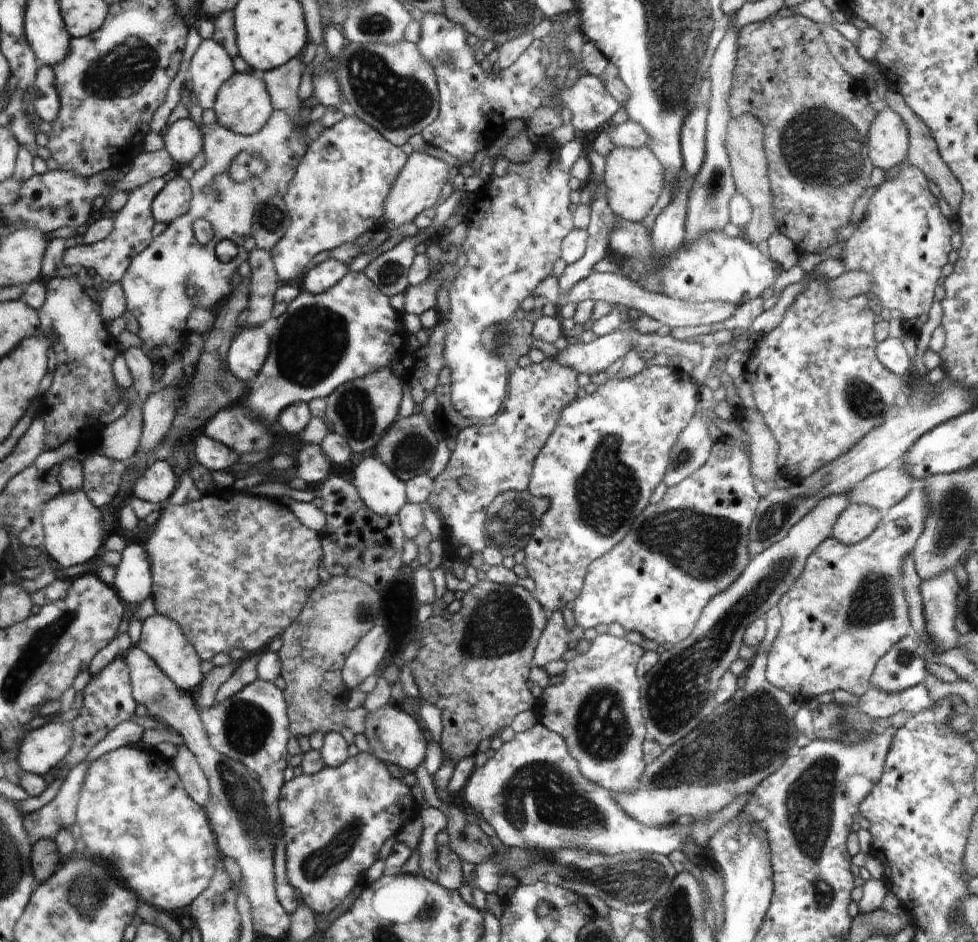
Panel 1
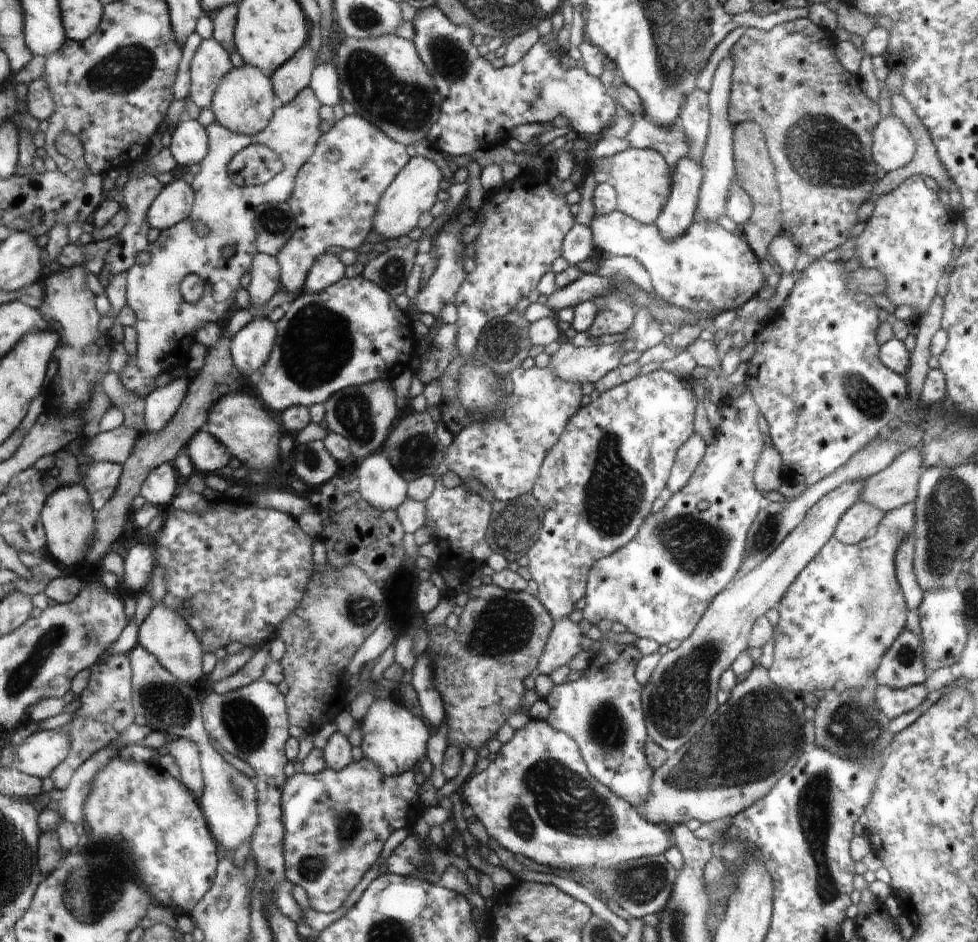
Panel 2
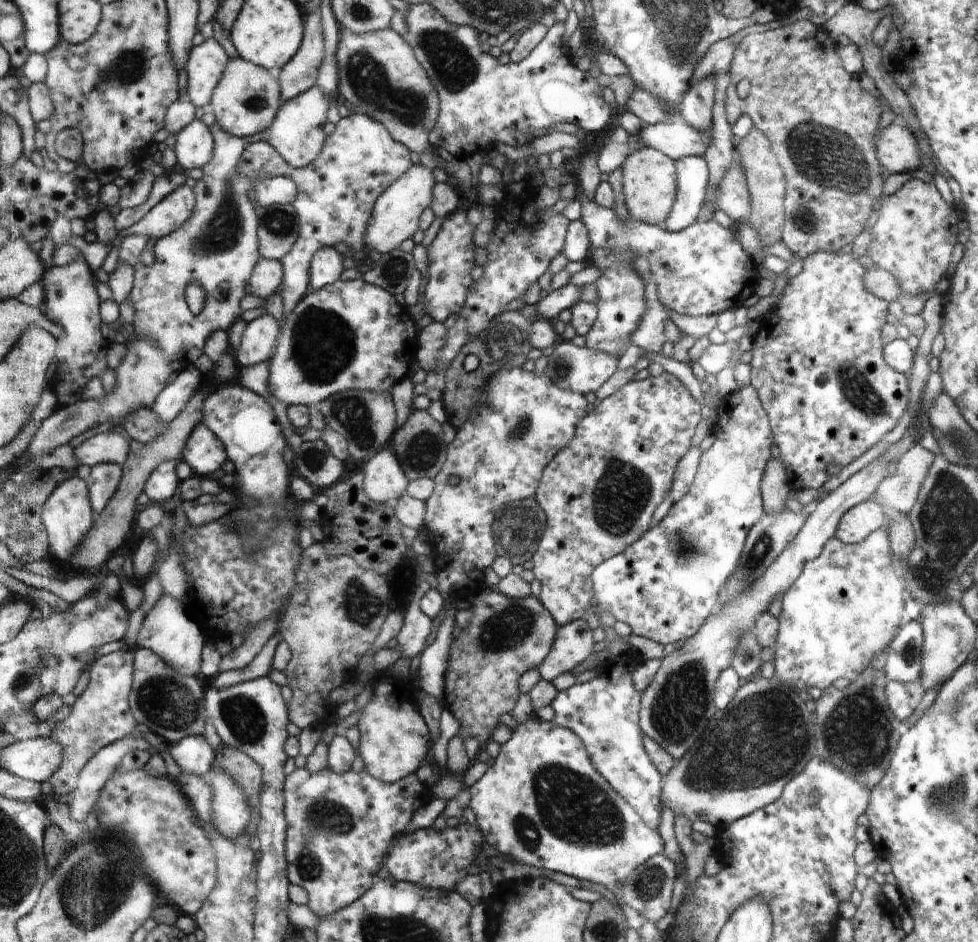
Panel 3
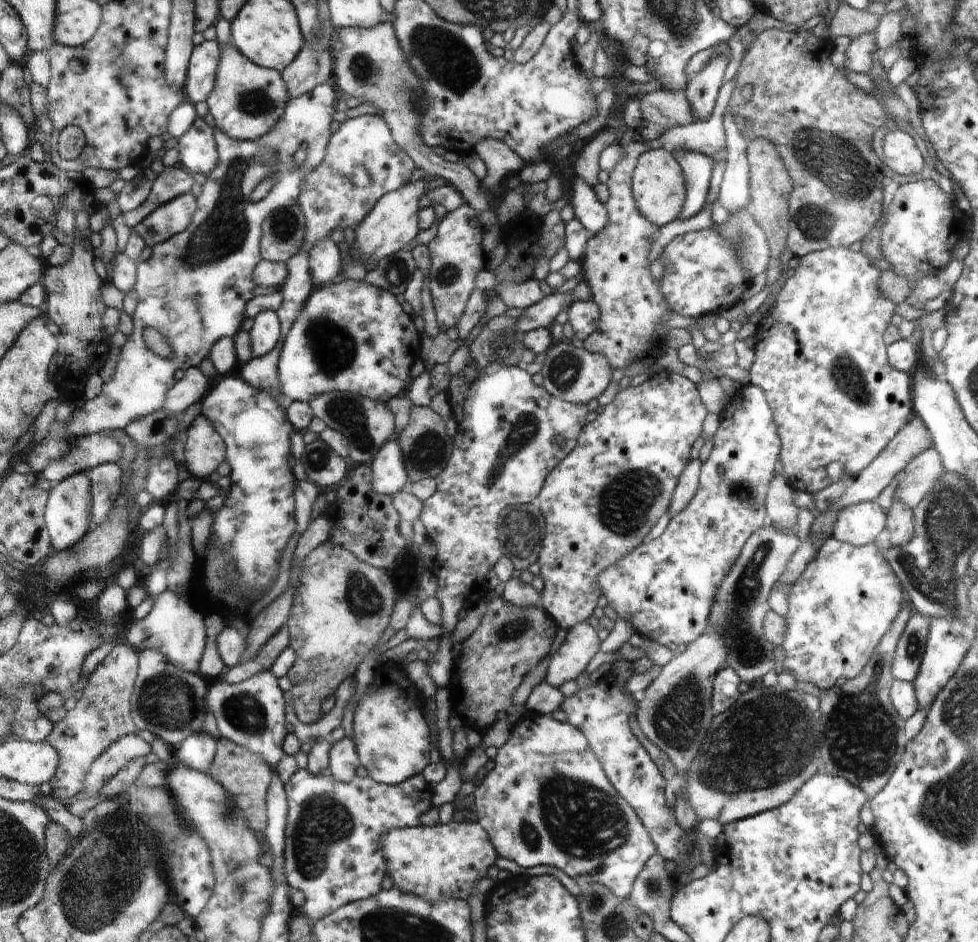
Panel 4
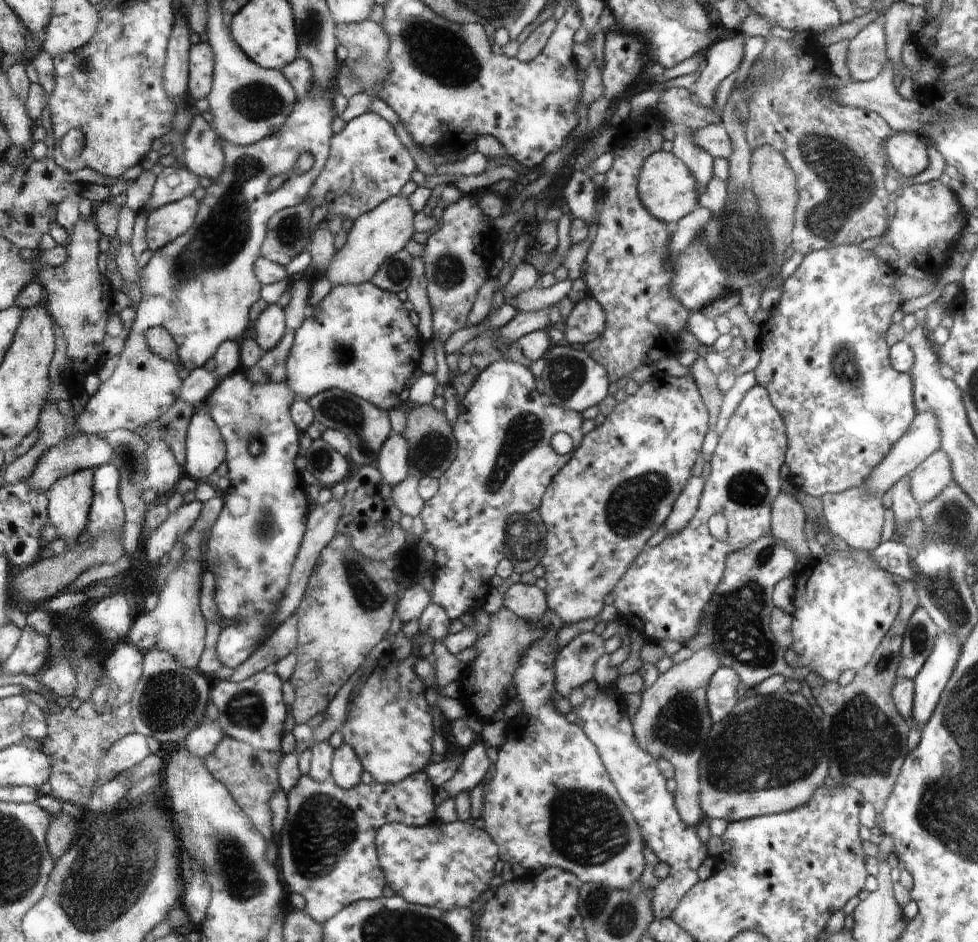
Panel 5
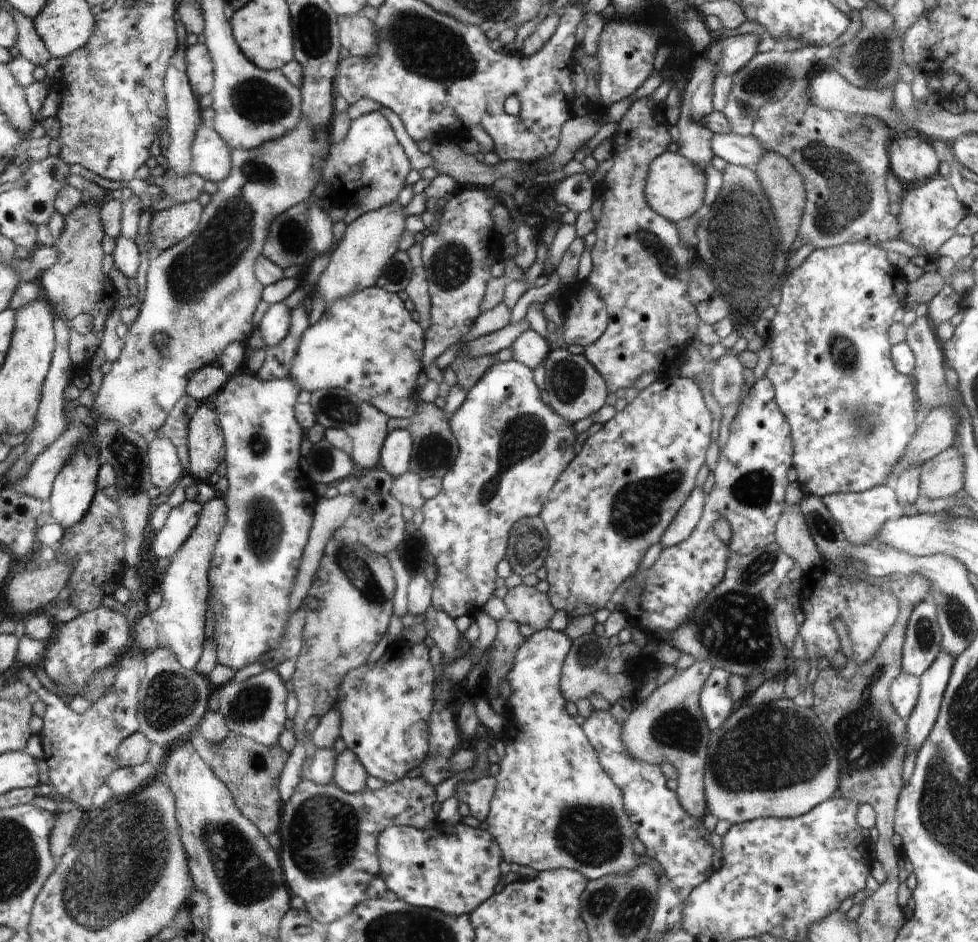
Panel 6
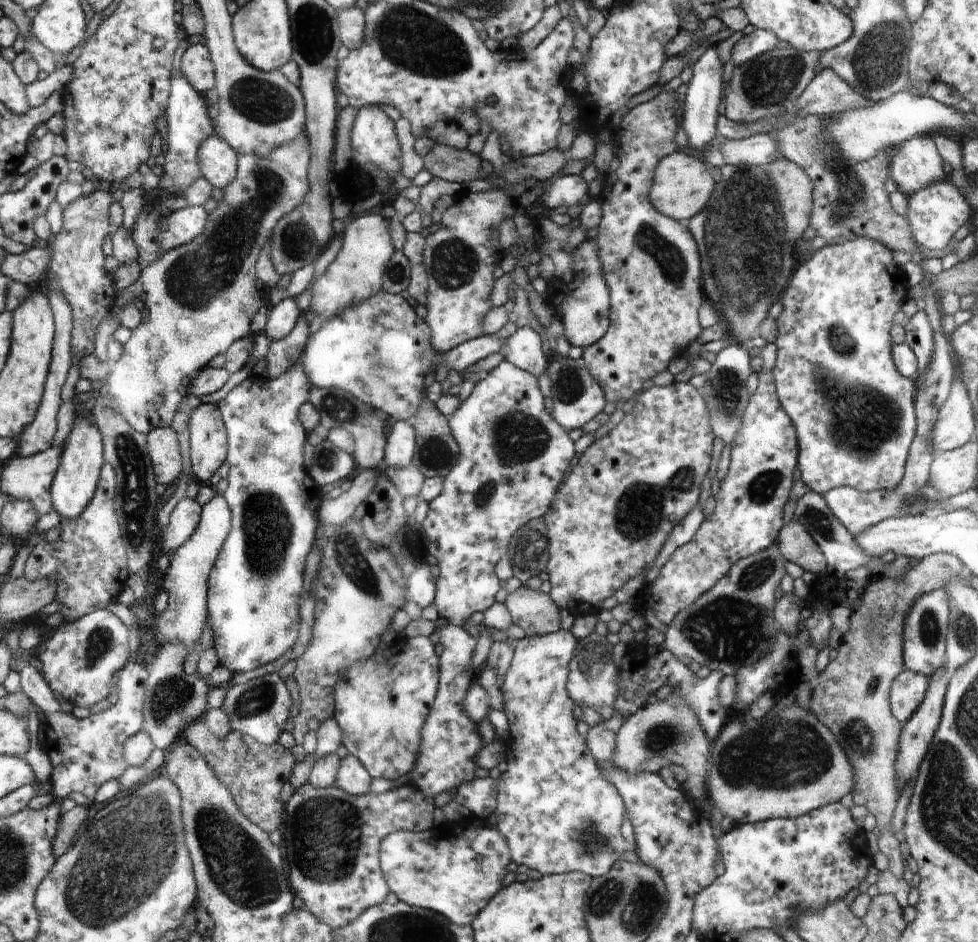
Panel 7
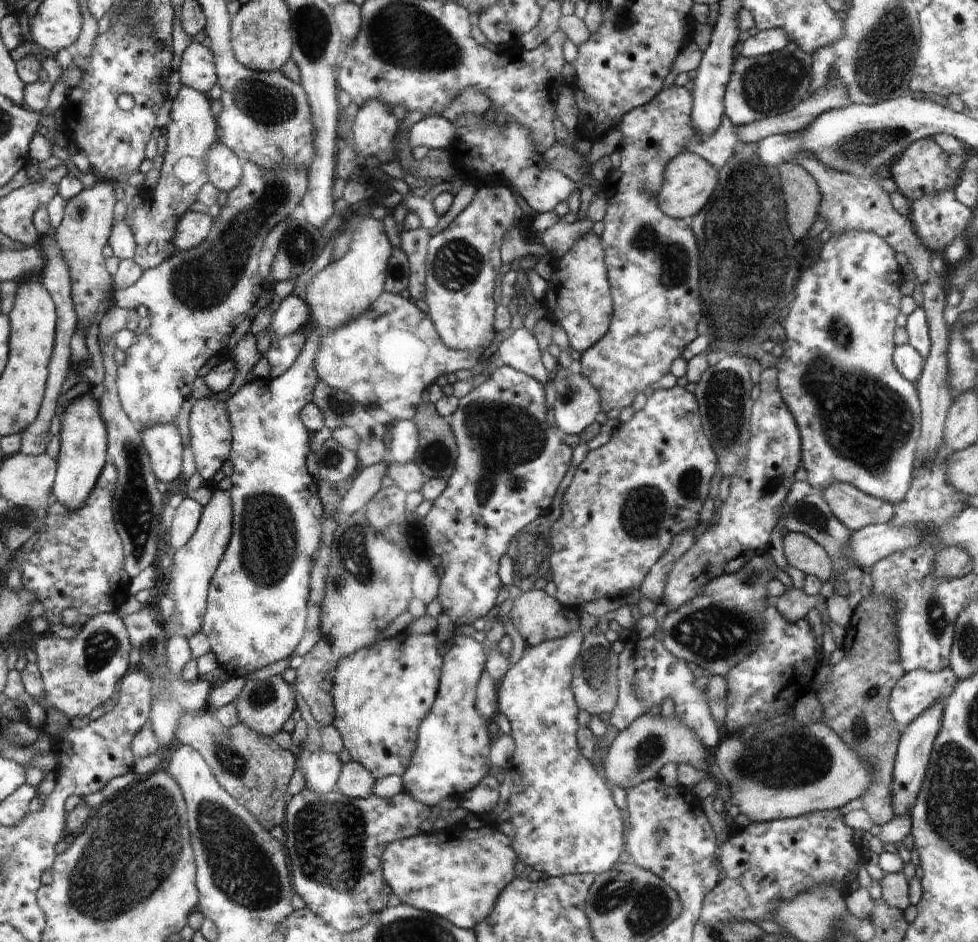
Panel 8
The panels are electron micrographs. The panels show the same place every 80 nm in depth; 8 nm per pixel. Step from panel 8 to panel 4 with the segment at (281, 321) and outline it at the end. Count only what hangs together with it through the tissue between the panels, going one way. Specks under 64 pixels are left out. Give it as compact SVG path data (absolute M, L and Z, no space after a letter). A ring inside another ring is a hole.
M260 312L254 318L249 335L253 359L271 352L281 338L281 324L276 312Z

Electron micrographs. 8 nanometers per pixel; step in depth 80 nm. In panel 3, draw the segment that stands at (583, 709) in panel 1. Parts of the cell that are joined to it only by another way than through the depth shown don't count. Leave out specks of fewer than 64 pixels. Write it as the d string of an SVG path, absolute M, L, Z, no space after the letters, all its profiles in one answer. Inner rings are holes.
M631 655L612 657L598 665L598 676L586 683L576 683L571 689L558 691L551 707L556 714L553 721L560 726L569 728L577 733L584 743L591 763L603 779L642 817L650 829L658 831L660 815L663 807L661 790L663 776L658 772L654 763L647 755L642 745L642 731L639 725L639 710L641 697L633 687L633 677L637 667L637 658Z

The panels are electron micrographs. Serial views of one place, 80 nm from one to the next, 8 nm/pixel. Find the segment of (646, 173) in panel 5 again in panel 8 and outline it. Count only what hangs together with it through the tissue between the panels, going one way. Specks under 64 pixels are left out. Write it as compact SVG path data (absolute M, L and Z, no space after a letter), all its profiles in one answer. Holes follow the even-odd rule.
M682 151L665 166L663 184L658 194L653 194L658 206L668 216L689 221L694 215L704 208L704 205L714 192L718 184L719 171L705 158L696 153Z

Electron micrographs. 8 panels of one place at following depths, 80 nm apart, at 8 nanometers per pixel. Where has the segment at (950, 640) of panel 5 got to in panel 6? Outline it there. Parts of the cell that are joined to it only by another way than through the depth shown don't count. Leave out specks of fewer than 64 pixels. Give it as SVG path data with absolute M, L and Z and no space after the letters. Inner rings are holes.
M943 650L920 677L919 697L907 720L906 740L909 752L917 751L932 732L948 686L954 659Z

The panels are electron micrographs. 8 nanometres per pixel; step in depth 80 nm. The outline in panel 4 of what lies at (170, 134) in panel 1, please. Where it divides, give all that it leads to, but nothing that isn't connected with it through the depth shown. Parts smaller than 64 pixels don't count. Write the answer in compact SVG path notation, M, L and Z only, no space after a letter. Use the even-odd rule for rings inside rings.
M197 117L192 127L178 139L181 162L192 174L210 174L218 164L218 151L213 128Z

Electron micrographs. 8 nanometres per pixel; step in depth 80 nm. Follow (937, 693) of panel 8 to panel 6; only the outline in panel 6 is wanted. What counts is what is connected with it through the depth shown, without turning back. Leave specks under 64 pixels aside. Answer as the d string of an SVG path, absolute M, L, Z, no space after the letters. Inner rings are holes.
M902 671L889 688L889 699L902 720L907 721L916 706L920 690L920 677Z

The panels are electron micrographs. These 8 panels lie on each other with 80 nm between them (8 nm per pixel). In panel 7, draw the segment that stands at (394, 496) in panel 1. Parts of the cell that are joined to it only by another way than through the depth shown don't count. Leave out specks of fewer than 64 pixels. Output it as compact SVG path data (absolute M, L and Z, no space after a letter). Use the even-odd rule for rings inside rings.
M395 421L386 444L384 467L408 467L416 454L417 432L411 421Z

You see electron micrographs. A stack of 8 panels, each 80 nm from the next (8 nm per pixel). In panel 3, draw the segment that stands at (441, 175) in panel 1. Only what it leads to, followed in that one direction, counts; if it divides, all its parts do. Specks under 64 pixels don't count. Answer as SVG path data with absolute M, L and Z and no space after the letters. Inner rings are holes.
M413 165L393 186L377 199L365 232L364 244L374 250L374 255L389 253L398 249L404 240L410 240L420 228L421 215L431 203L434 181L432 171L426 167Z

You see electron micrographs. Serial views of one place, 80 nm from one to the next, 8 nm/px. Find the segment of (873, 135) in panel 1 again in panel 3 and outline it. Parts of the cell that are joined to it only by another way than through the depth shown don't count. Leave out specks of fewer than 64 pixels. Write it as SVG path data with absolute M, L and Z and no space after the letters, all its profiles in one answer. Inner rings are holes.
M892 123L880 133L876 150L879 163L891 173L912 173L921 166L919 142L901 125Z

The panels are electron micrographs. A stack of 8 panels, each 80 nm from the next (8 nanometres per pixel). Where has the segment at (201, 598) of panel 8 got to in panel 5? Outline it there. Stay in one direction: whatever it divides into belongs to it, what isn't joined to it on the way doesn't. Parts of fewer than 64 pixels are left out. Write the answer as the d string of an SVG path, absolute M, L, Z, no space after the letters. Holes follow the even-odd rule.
M213 497L204 504L204 511L194 528L182 539L184 556L178 561L178 568L170 572L166 584L157 592L158 604L152 612L136 616L133 627L130 628L126 641L140 653L155 649L168 652L180 666L197 669L200 654L204 650L204 634L206 624L200 614L200 572L202 572L202 540L207 540L206 530L211 530L221 517L225 502L222 498Z

